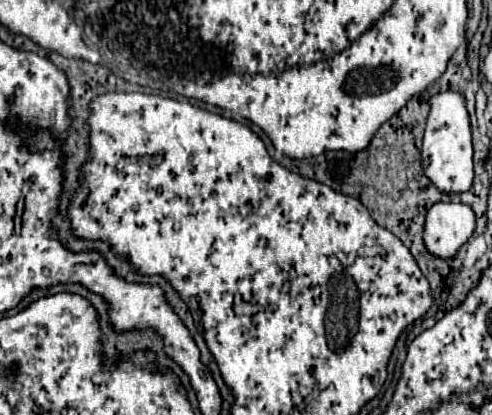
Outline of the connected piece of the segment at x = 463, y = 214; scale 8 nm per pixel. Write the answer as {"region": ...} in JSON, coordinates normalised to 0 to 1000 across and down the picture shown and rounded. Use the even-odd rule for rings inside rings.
{"region":[[[886,487],[866,516],[862,588],[894,622],[919,622],[959,569],[967,516],[943,487]]]}

